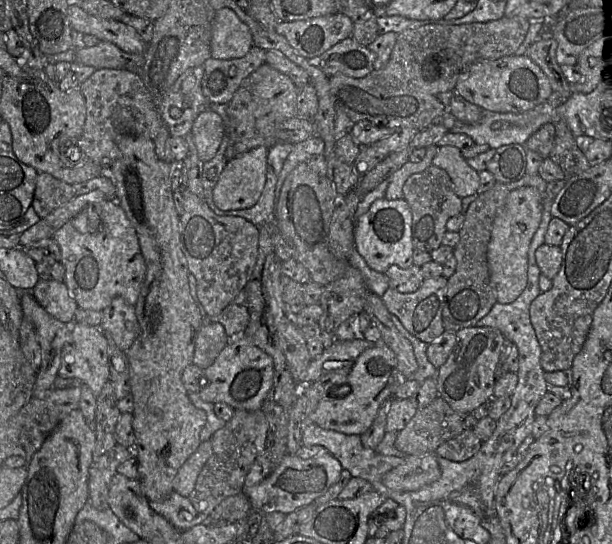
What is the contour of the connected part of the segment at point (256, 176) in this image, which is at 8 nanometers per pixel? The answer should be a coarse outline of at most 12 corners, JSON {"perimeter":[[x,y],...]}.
{"perimeter":[[259,146],[227,162],[213,191],[219,209],[257,203],[268,151]]}

